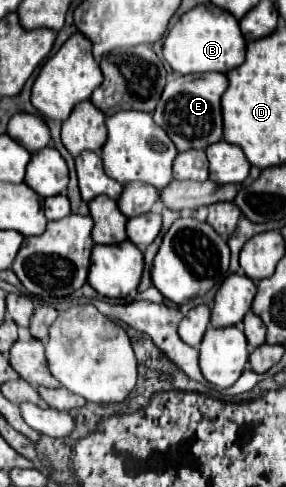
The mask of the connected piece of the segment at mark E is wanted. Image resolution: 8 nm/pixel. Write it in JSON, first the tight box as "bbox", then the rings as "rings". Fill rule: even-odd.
{"bbox":[154,74,228,152],"rings":[[[200,74],[200,76],[178,76],[168,82],[162,98],[154,110],[154,120],[166,130],[178,152],[206,150],[210,144],[222,140],[222,108],[220,98],[228,88],[226,74]]]}

